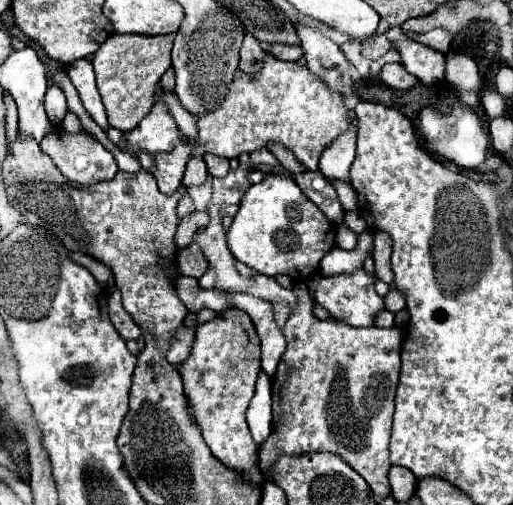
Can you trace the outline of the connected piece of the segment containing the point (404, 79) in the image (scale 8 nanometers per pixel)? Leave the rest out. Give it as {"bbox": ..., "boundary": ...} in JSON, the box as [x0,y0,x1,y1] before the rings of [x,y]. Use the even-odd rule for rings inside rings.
{"bbox":[381,64,417,90],"boundary":[[[385,64],[381,70],[381,80],[395,90],[409,90],[417,82],[417,78],[409,74],[403,64]]]}

